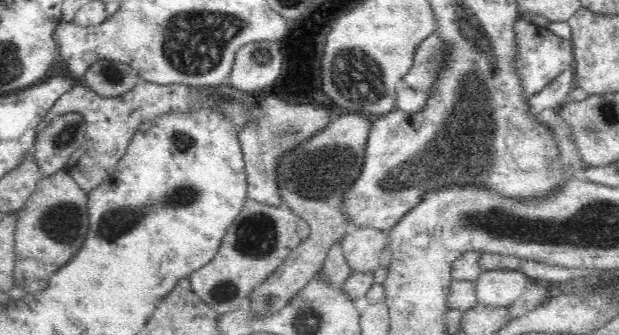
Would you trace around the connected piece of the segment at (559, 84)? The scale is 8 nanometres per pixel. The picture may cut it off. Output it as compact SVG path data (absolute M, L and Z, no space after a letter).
M574 66L566 68L560 76L556 76L554 80L546 88L543 88L538 94L528 98L529 112L534 116L540 116L542 110L554 108L560 109L568 102L567 98L572 92L574 86L575 74Z

